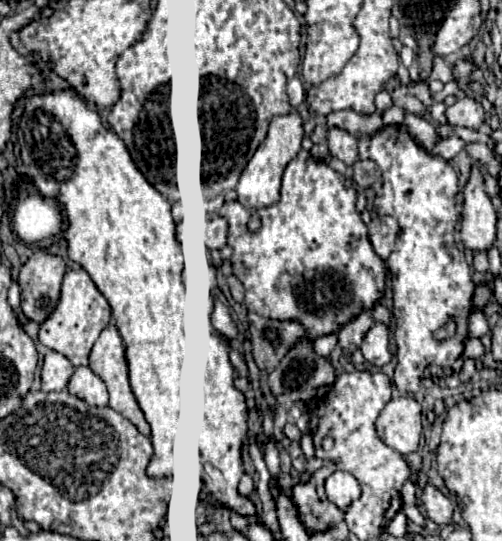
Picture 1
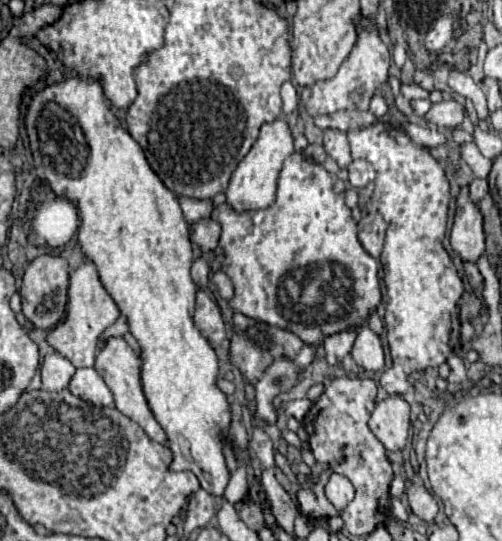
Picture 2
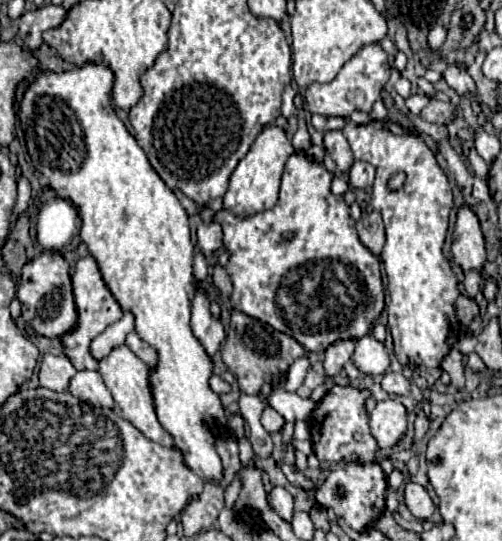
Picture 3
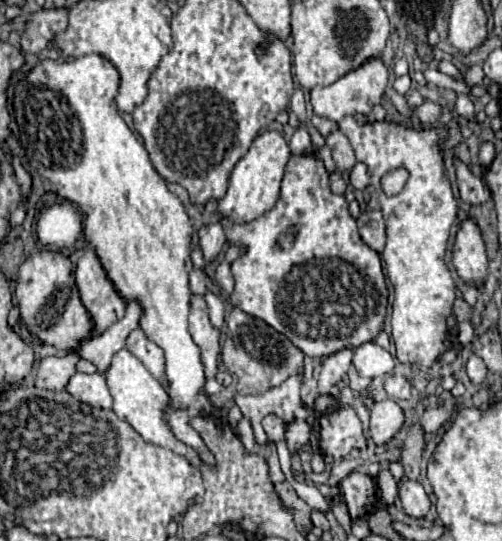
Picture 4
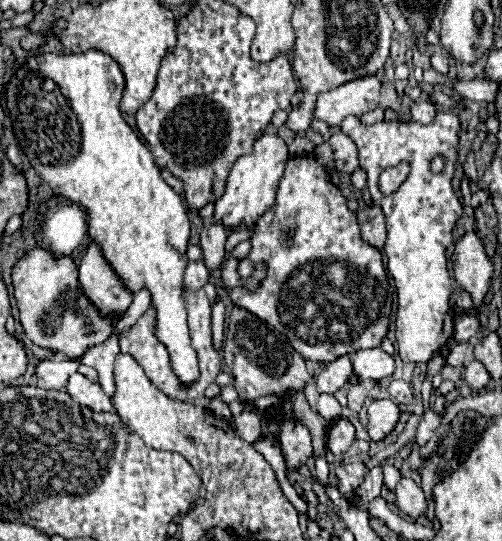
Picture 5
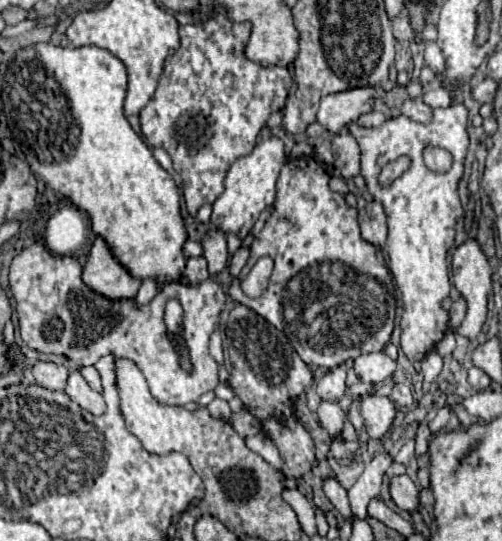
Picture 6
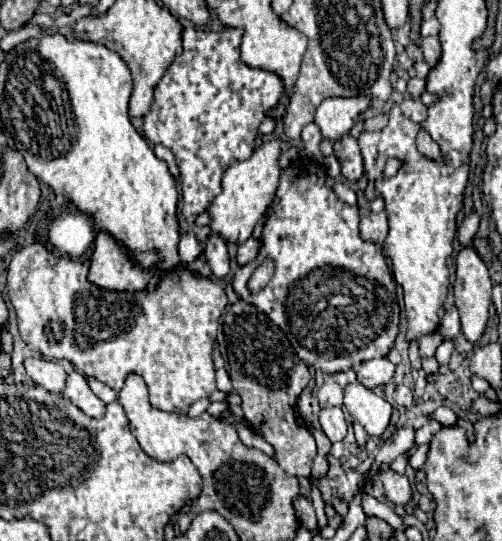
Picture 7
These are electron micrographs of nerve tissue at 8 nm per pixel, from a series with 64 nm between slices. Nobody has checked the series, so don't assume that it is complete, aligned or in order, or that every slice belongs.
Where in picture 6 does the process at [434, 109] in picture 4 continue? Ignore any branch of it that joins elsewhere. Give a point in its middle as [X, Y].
[417, 110]

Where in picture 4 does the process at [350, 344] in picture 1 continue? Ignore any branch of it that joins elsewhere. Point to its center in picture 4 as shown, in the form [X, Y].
[335, 369]

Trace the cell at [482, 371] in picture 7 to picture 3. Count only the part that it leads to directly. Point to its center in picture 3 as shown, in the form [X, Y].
[490, 346]

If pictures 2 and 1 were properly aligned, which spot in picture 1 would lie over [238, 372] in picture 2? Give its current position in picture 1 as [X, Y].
[250, 372]

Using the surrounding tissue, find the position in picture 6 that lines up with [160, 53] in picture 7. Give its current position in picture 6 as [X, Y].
[160, 53]

